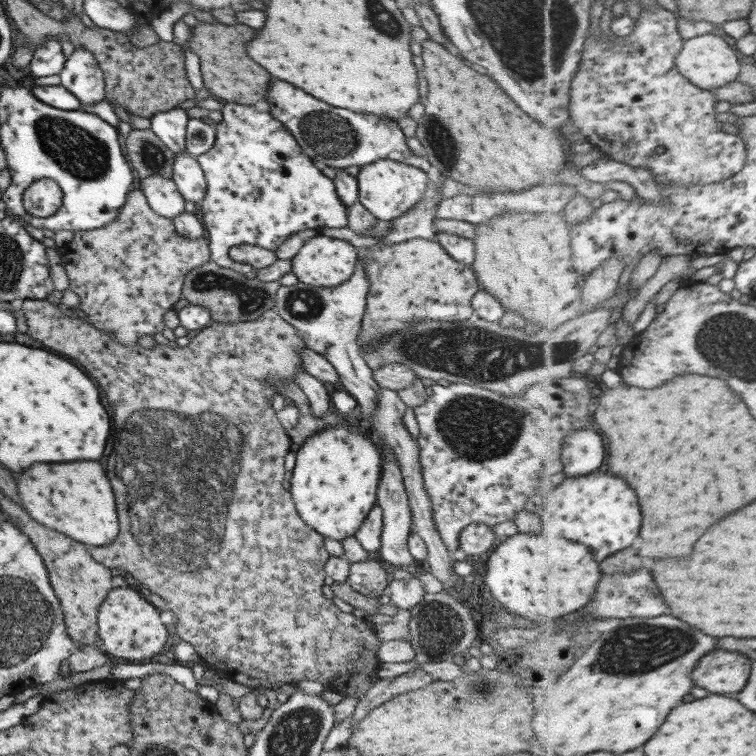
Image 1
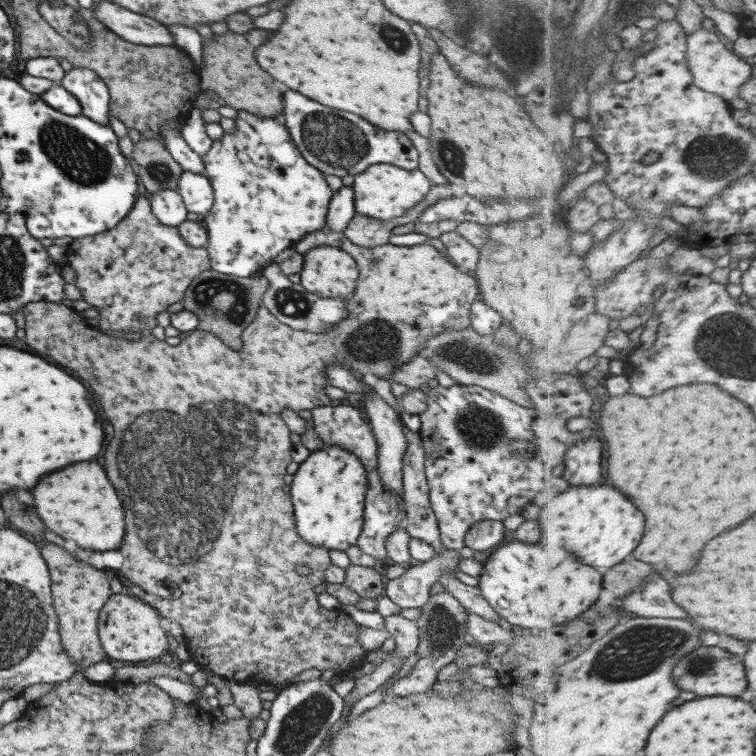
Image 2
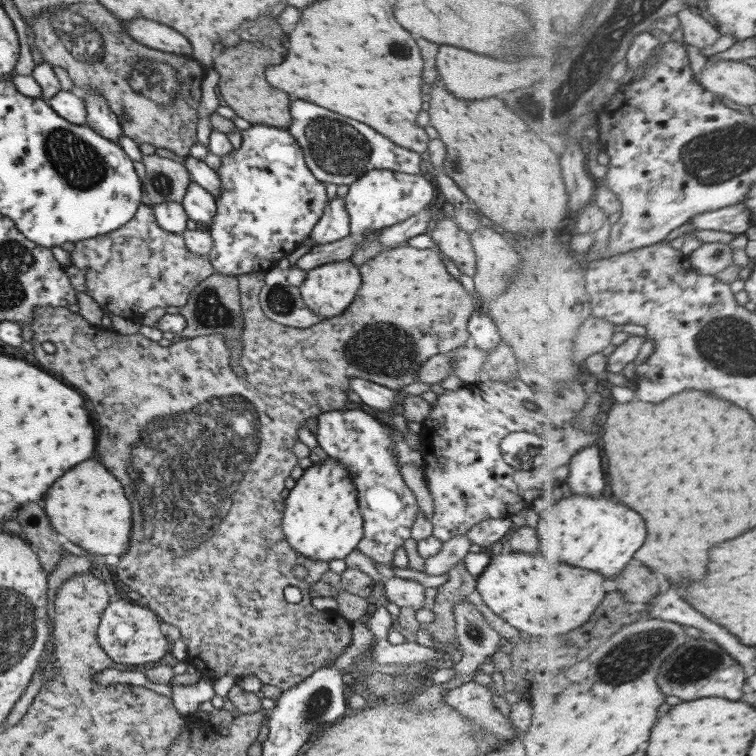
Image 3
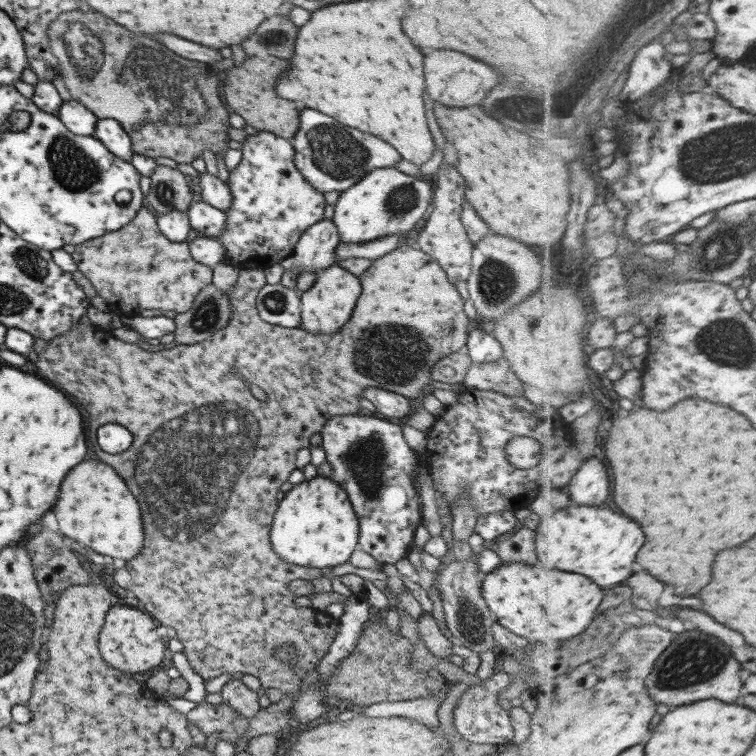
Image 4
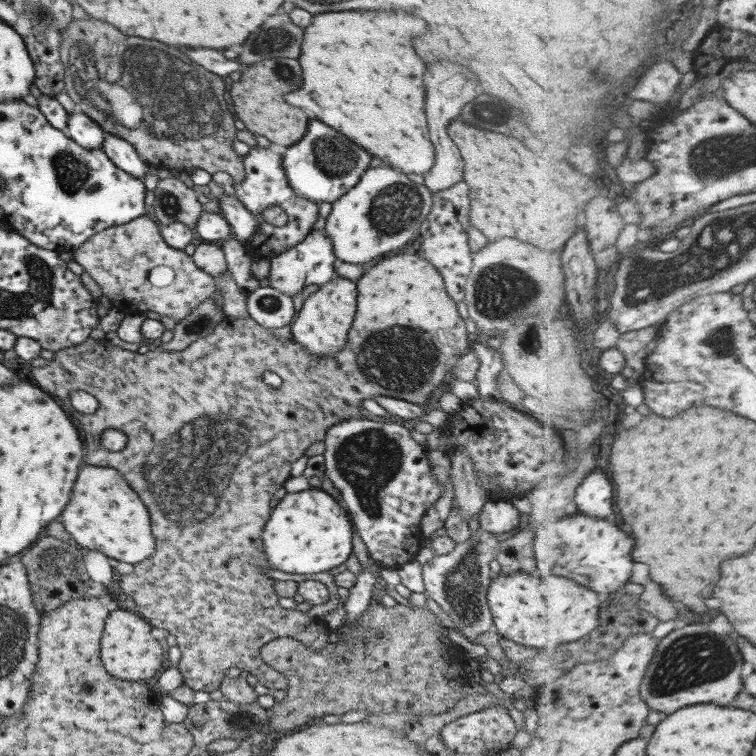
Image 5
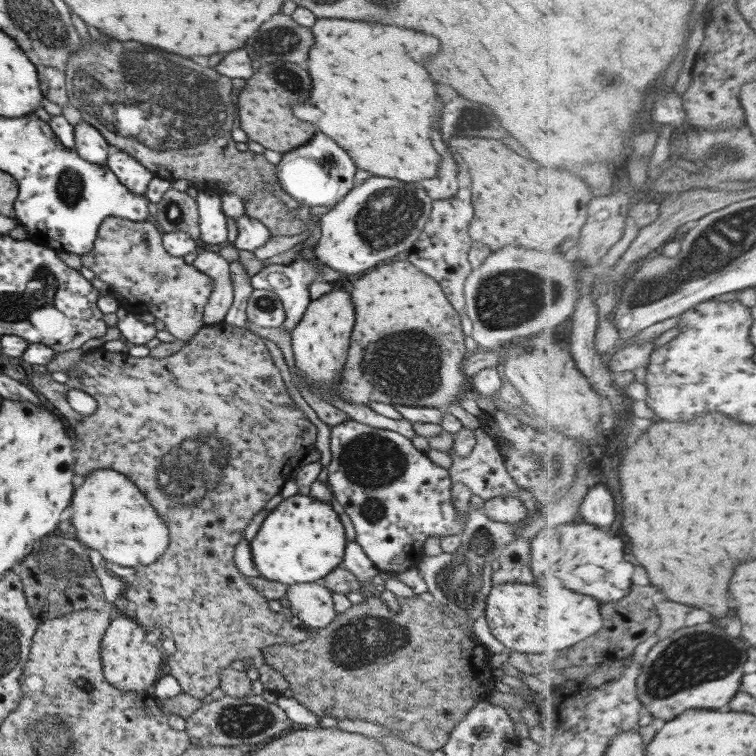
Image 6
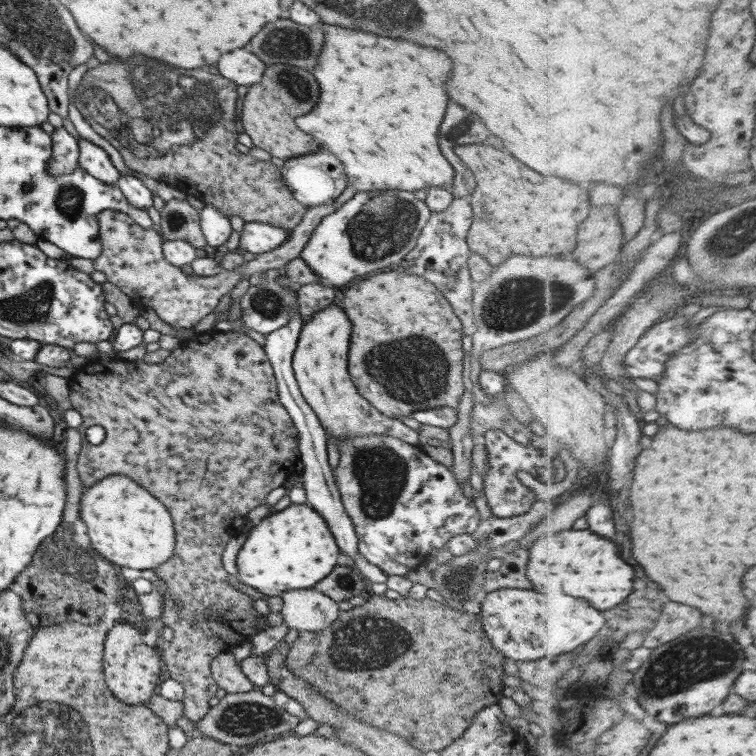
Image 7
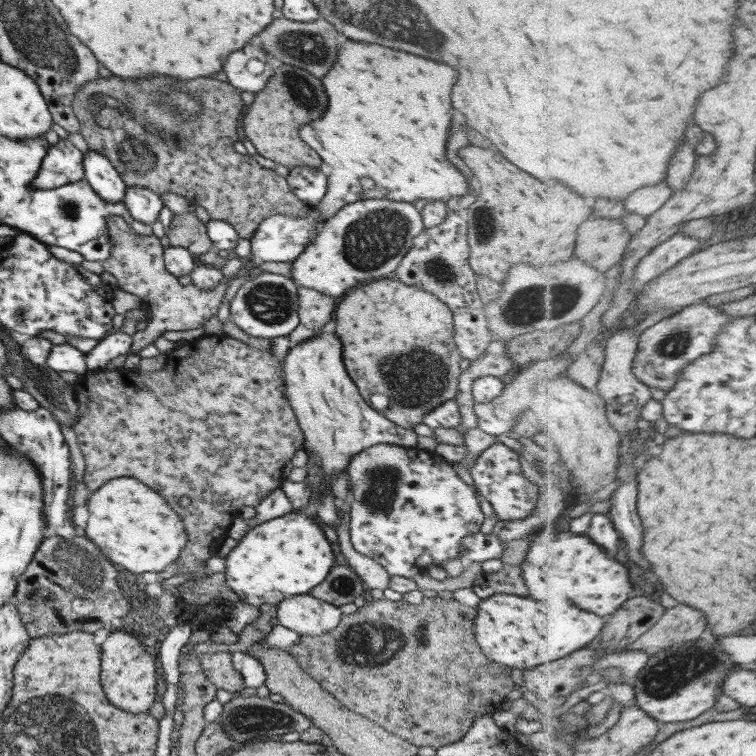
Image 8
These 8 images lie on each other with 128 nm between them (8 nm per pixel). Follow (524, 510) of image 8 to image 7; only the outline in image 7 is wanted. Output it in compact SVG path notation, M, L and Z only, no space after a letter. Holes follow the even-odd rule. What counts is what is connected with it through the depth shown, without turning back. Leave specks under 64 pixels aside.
M487 430L483 434L483 444L487 450L487 465L490 468L483 474L483 496L493 517L509 518L523 514L534 501L533 494L515 476L515 471L532 471L538 474L558 472L559 461L552 455L543 456L540 450L517 444L501 430Z

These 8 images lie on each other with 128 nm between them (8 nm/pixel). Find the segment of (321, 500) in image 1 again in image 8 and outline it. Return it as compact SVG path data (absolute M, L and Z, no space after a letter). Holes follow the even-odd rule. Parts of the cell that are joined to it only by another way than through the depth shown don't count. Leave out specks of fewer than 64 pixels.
M295 510L282 514L280 517L262 522L250 528L236 545L225 556L224 566L225 582L237 596L241 596L243 602L253 606L260 604L277 604L283 598L308 594L314 586L317 586L329 573L333 564L333 552L331 546L319 524L309 518L305 513Z

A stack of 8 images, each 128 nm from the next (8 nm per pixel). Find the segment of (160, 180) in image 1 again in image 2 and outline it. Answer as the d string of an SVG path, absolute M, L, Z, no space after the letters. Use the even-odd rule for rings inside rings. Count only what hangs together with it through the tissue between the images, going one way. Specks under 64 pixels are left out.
M165 189L147 194L150 211L161 224L175 227L186 220L187 211L176 190Z

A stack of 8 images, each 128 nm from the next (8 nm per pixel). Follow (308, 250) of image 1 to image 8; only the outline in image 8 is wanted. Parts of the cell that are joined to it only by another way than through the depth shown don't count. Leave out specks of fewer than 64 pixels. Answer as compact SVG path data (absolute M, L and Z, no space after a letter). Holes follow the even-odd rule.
M333 322L325 325L321 332L292 346L285 355L282 372L286 398L303 434L302 450L307 454L307 475L304 478L310 490L307 506L319 504L323 488L332 492L330 476L345 472L351 458L361 450L377 444L416 447L414 430L396 426L361 398L358 388L346 373L342 346L334 333Z

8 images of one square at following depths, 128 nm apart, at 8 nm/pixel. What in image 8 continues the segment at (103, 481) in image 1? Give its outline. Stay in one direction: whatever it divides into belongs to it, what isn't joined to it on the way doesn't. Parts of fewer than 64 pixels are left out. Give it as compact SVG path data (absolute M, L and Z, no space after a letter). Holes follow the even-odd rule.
M113 478L108 481L101 488L97 488L87 500L89 520L85 526L85 536L101 550L101 554L107 560L111 560L113 564L121 564L117 566L118 569L124 569L136 575L144 572L159 573L167 569L171 562L179 557L184 542L187 542L183 524L179 522L175 512L167 506L167 502L159 494L155 494L153 490L149 490L134 478Z

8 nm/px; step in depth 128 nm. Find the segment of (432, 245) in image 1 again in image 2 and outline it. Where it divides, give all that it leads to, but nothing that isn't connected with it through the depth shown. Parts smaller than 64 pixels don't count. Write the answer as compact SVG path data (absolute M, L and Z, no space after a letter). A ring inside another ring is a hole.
M323 227L302 236L294 244L294 250L302 255L311 247L319 245L333 245L344 250L347 254L351 255L358 270L355 288L351 296L346 300L348 313L342 318L341 322L334 324L332 328L328 328L326 332L320 332L319 334L303 330L293 330L290 326L279 322L274 316L271 316L265 307L260 306L253 320L241 331L239 350L233 350L214 334L199 329L194 329L181 335L180 343L170 346L165 341L158 340L151 334L148 336L142 335L142 337L135 341L109 337L101 333L101 331L91 329L85 320L77 315L78 312L55 301L28 302L26 305L23 305L21 310L24 314L24 337L28 346L39 352L39 354L45 352L45 356L49 360L53 360L55 364L71 370L71 374L75 374L79 380L83 380L85 386L89 386L91 392L95 394L95 398L99 400L101 410L103 410L105 418L109 420L109 424L113 424L115 434L113 434L113 438L109 440L109 444L105 448L103 468L105 468L105 474L107 474L111 486L115 488L115 492L117 492L117 496L121 500L123 516L125 516L125 536L123 536L123 542L121 542L118 550L123 557L123 564L119 566L119 578L123 578L123 581L121 579L120 581L123 582L123 586L126 586L124 591L134 590L135 598L139 594L139 600L144 603L147 602L147 606L154 607L161 616L166 617L170 621L180 623L190 660L195 662L199 668L213 671L226 680L251 684L252 686L256 686L258 683L269 685L281 682L287 683L294 675L299 674L302 670L309 670L309 668L317 668L321 672L324 670L333 670L335 673L352 672L362 666L364 656L367 653L362 649L358 641L359 625L353 622L351 617L347 617L342 610L325 609L315 599L317 594L313 590L315 590L315 586L324 581L324 571L330 566L330 559L328 558L328 552L324 548L305 542L296 533L294 528L292 505L288 494L283 492L283 485L285 485L283 476L285 476L287 471L287 464L291 462L290 451L293 446L289 441L289 430L281 417L279 417L281 410L289 408L297 413L298 410L311 410L318 406L329 405L330 398L327 398L326 394L322 392L322 386L328 385L324 379L324 366L329 363L335 363L343 368L347 368L347 370L353 370L355 374L359 373L359 376L369 372L375 377L384 378L389 382L390 378L388 376L390 372L400 364L406 363L419 352L417 350L420 346L418 334L421 334L421 338L425 338L425 336L430 337L441 330L461 330L468 327L470 325L469 306L471 306L471 302L477 296L477 288L475 288L475 280L473 280L474 275L469 276L465 272L459 272L453 264L449 264L428 243L412 246L396 246L385 242L382 245L374 247L360 247L352 243L342 232L335 232L329 230L327 227ZM389 332L393 332L393 340L389 338ZM119 428L123 428L123 430L117 434ZM235 470L237 470L237 478L235 478ZM235 480L237 480L237 484L235 484ZM147 482L149 482L149 512L147 512ZM233 486L235 486L235 494L233 494ZM151 492L155 492L155 494L159 492L157 494L159 500L157 500L157 496L155 496L155 500L151 500L153 498ZM229 498L231 498L231 504L229 504ZM227 504L229 504L229 508L227 508ZM219 524L223 524L221 530L219 530ZM145 530L149 530L149 534L145 534ZM217 532L219 532L219 536L217 536ZM173 552L175 552L177 564L175 564L175 558L171 560ZM199 556L203 556L203 558L197 560ZM191 560L197 560L197 562L189 564ZM296 566L307 567L309 574L296 574L293 569Z

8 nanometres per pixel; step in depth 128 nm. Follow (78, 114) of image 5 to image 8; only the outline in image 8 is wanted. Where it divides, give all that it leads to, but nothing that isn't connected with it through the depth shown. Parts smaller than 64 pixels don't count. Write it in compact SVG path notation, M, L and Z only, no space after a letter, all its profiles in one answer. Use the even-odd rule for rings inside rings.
M92 150L82 155L84 179L105 202L122 201L125 184L119 173L102 154Z

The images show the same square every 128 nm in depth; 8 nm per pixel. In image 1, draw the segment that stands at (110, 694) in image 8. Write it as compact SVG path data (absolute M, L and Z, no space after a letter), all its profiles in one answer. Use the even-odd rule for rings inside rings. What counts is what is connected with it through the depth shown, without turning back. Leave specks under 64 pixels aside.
M129 586L109 589L96 614L97 636L107 656L123 660L143 660L160 652L170 631L159 621L159 610Z

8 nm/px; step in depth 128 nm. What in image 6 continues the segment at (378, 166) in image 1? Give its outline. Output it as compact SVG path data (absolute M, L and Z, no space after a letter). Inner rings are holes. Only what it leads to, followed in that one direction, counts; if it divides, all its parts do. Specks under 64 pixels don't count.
M369 175L332 205L319 218L319 226L312 240L313 253L320 264L353 279L357 272L379 266L379 262L409 251L427 221L432 198L414 183L395 178Z

